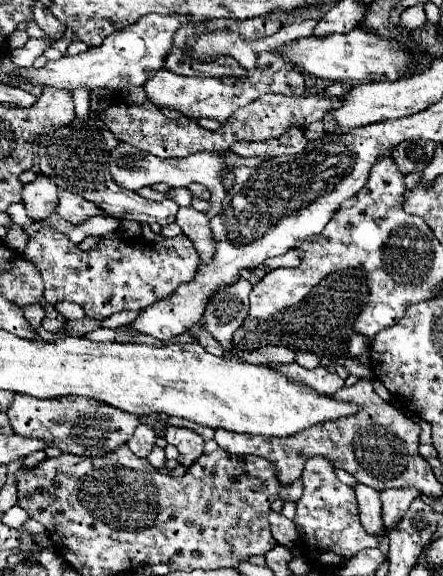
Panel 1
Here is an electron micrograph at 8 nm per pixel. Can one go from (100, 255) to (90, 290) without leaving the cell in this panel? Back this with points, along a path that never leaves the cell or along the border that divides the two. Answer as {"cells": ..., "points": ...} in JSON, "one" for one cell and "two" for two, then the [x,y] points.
{"cells":"one","points":[[93,286]]}

